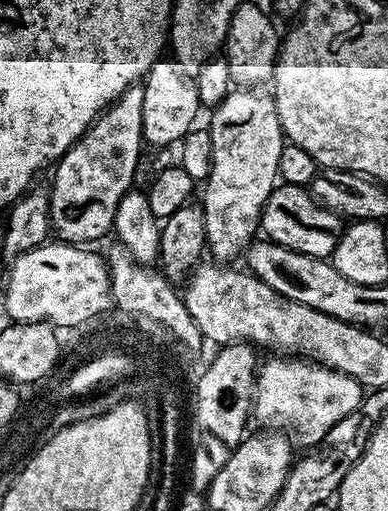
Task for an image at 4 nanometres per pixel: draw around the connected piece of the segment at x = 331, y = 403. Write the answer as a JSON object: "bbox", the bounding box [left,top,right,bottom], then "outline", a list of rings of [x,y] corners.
{"bbox":[252,355,364,447],"outline":[[[274,355],[271,361],[263,360],[254,378],[252,417],[266,431],[281,431],[291,438],[295,446],[316,447],[331,436],[333,425],[338,425],[349,413],[359,412],[364,390],[348,375],[327,369],[309,359],[291,359]]]}

